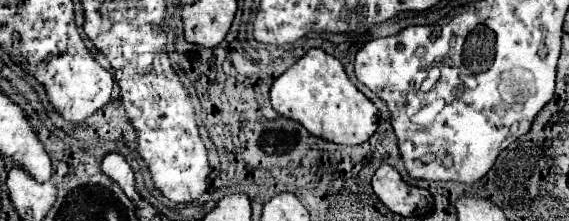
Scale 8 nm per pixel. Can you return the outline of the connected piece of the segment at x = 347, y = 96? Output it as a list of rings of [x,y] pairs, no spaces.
[[[310,49],[300,61],[284,71],[270,91],[272,107],[284,119],[292,119],[308,129],[314,137],[338,145],[360,145],[372,137],[380,113],[348,79],[342,63],[322,49]]]

